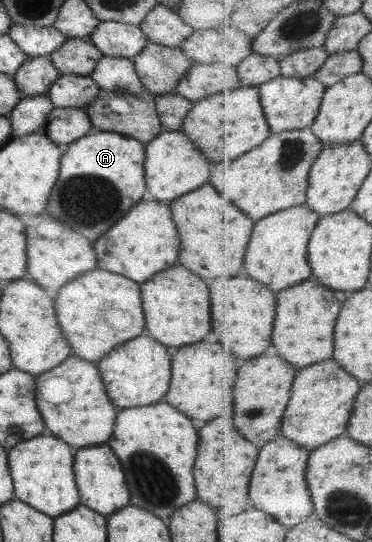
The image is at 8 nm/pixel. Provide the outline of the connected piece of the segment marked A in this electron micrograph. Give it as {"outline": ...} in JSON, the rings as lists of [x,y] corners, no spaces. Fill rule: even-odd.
{"outline":[[[92,131],[63,147],[59,159],[59,174],[49,191],[45,210],[49,216],[69,226],[89,242],[95,242],[107,228],[121,220],[131,206],[141,201],[146,188],[143,174],[144,144],[115,132]]]}

